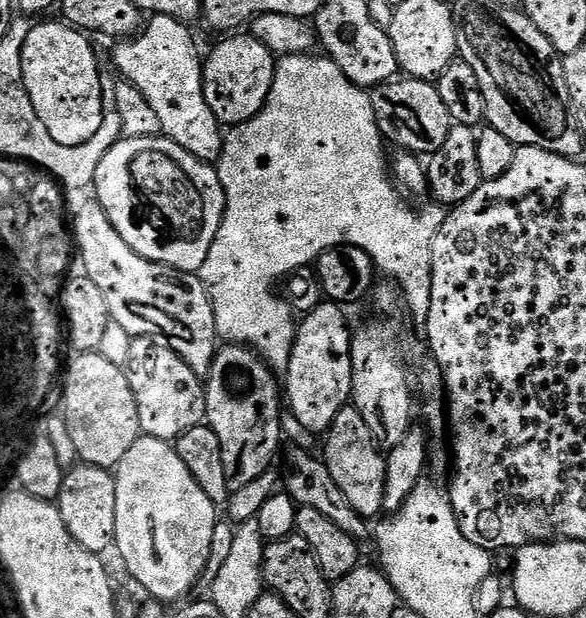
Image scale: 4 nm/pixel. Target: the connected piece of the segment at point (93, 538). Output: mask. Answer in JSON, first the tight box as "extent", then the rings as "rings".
{"extent":[58,465,118,556],"rings":[[[77,465],[67,472],[64,476],[64,484],[60,490],[58,500],[60,508],[60,516],[66,525],[66,529],[70,529],[70,537],[74,537],[74,541],[78,541],[78,545],[82,545],[82,549],[86,549],[92,555],[103,556],[104,551],[112,551],[116,541],[116,510],[118,509],[118,501],[116,500],[116,477],[111,470],[103,467],[89,467],[87,465]]]}

